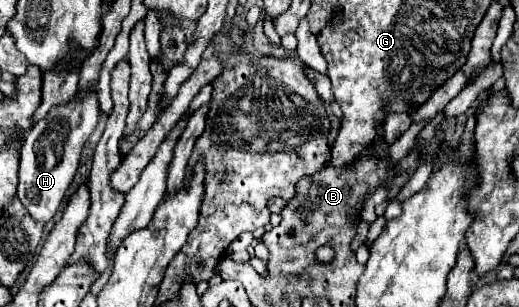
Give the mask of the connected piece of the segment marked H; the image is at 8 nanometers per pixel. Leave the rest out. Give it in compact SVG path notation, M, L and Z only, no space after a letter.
M93 86L93 90L87 90L83 96L75 94L69 104L49 110L49 114L41 118L25 136L25 144L21 148L17 198L27 208L33 220L49 222L59 210L59 204L63 202L67 188L79 168L83 144L95 130L99 114L99 98Z

